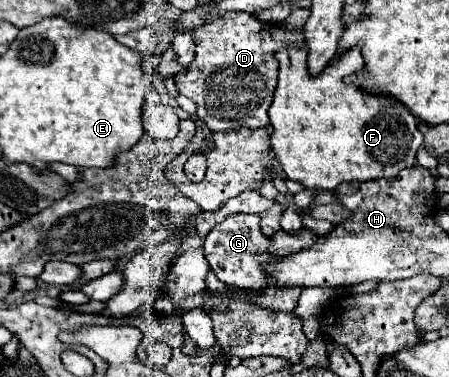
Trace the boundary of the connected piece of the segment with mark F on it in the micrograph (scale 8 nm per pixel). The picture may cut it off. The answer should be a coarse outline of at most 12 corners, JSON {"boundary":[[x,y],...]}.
{"boundary":[[307,49],[277,53],[271,149],[291,181],[391,179],[423,145],[415,117]]}

